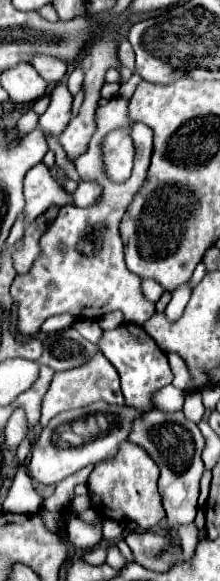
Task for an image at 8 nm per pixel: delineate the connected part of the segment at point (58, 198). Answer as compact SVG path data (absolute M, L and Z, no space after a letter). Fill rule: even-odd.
M44 163L34 165L24 177L24 225L28 227L34 219L52 205L66 205L68 193L50 177L50 171Z

